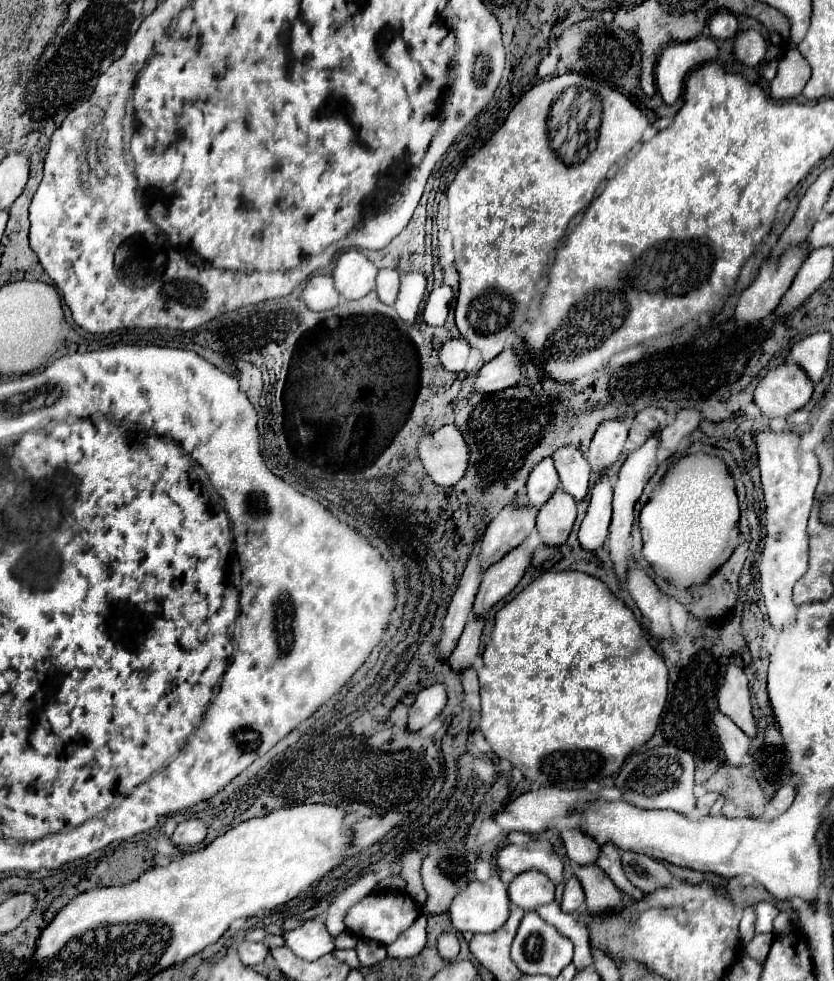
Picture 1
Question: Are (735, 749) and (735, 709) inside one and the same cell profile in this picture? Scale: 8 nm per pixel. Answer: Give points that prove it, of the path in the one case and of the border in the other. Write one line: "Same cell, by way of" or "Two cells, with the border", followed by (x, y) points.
Two cells, with the border (717, 710), (720, 710), (722, 713), (724, 713), (724, 715), (727, 715), (750, 738)

